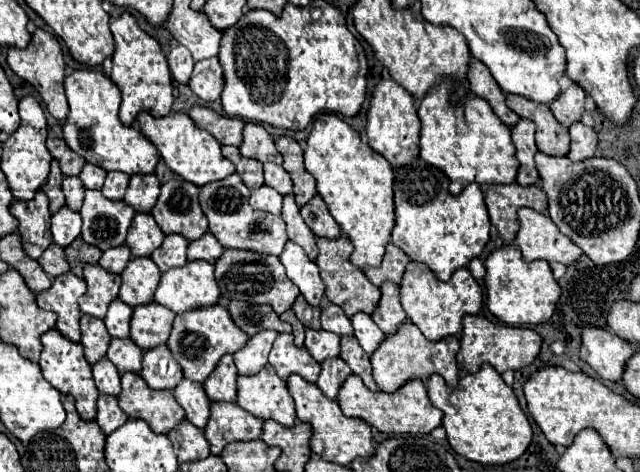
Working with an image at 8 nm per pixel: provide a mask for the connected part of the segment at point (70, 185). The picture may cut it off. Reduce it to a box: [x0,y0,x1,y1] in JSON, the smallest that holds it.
[62,177,86,211]

